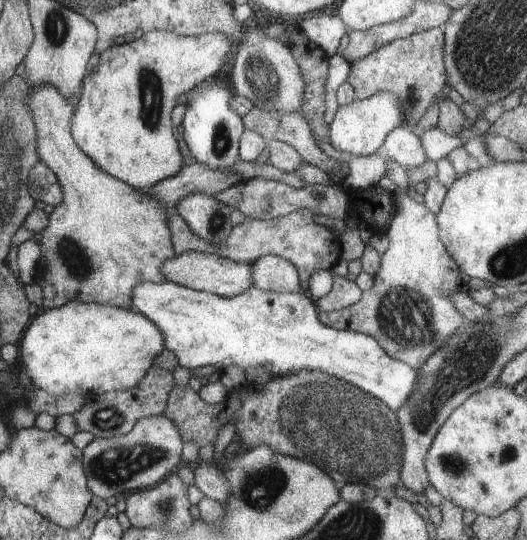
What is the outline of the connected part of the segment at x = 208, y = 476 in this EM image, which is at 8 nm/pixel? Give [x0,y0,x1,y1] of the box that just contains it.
[190,464,230,506]

